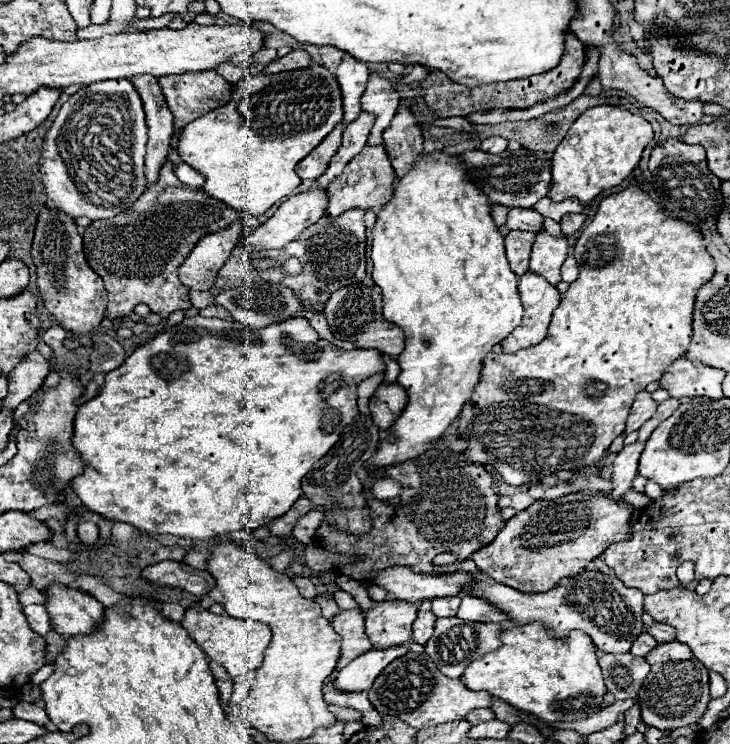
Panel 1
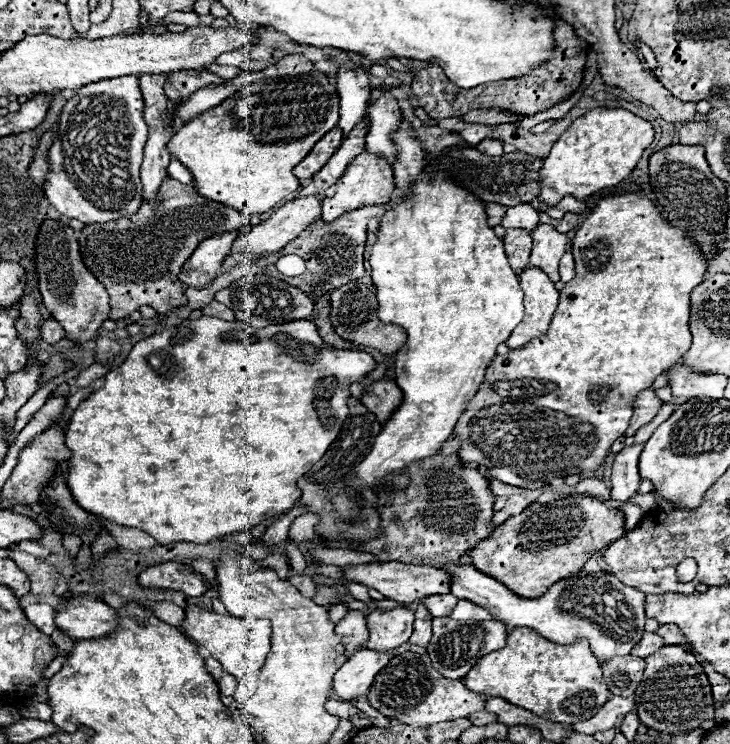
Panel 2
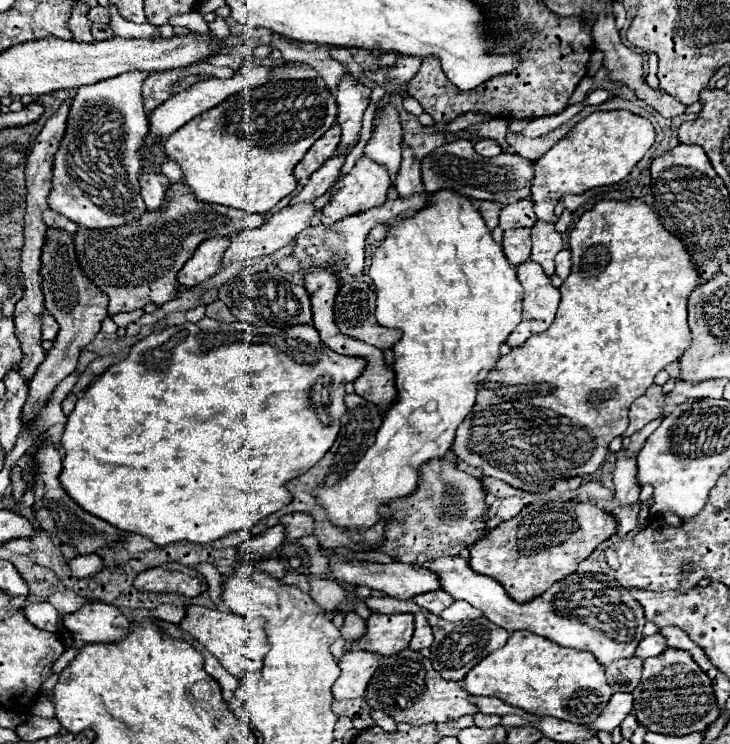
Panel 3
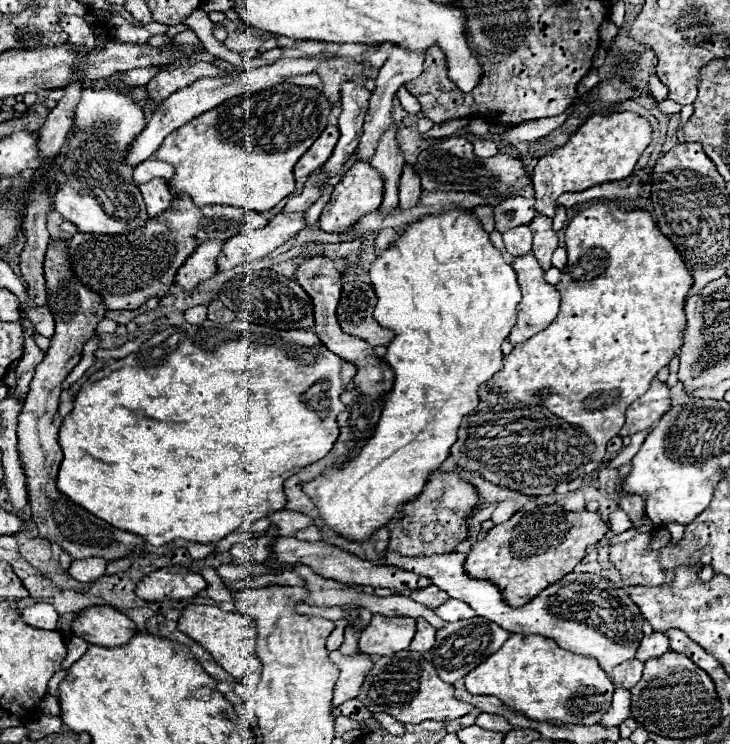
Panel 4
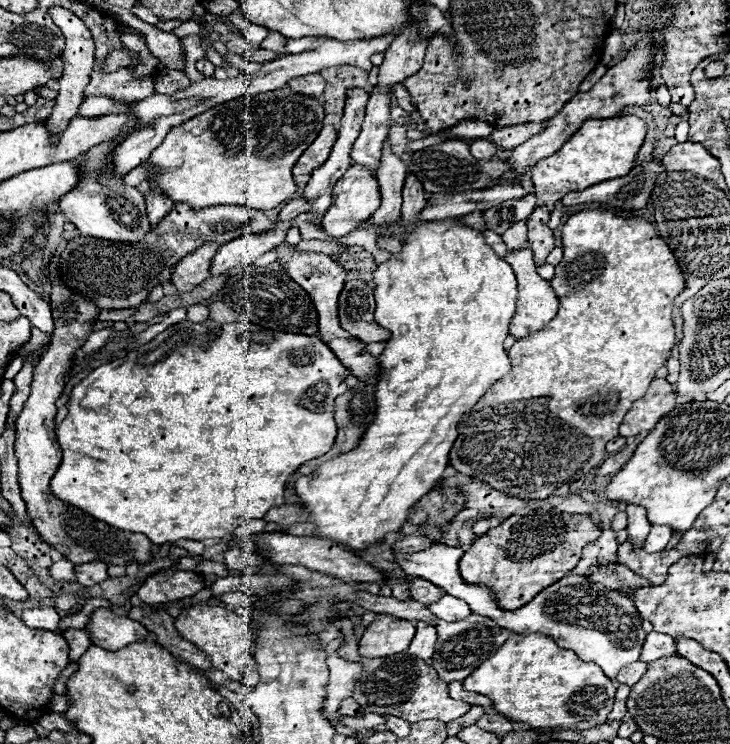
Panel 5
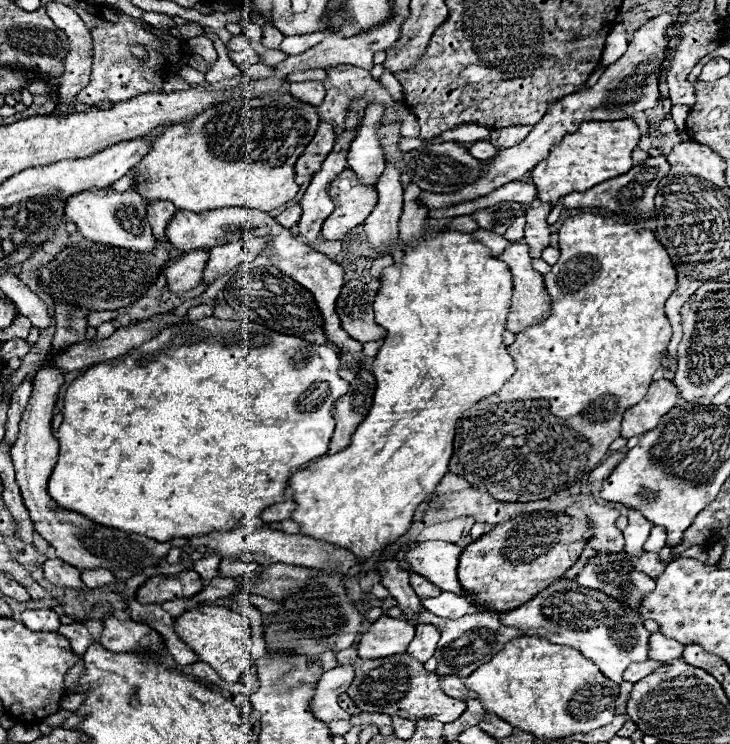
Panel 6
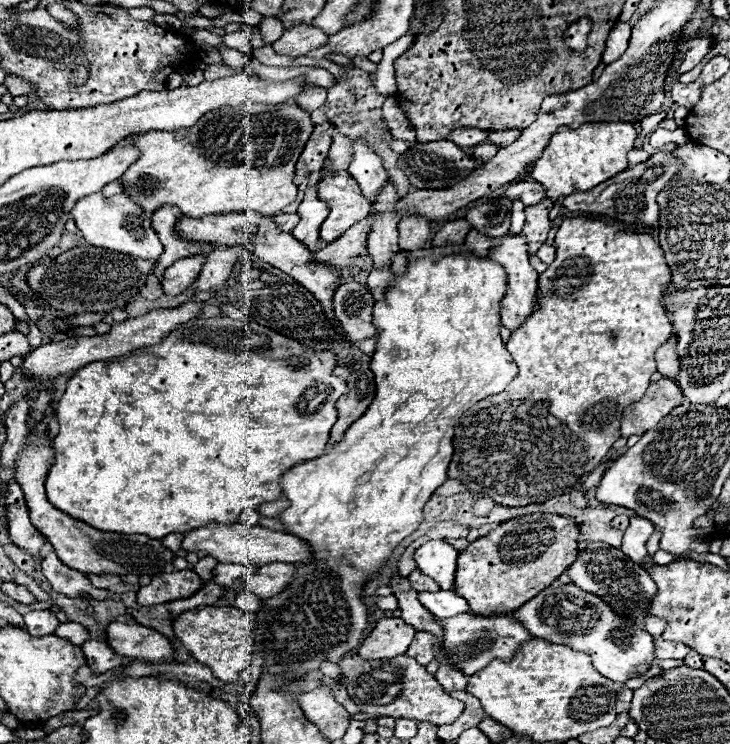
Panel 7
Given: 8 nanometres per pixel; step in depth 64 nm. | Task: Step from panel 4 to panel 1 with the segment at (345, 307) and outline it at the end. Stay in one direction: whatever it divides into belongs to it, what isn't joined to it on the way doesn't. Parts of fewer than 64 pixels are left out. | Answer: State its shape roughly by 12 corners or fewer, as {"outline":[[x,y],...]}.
{"outline":[[378,286],[336,290],[324,316],[334,338],[396,358],[404,330],[382,318]]}

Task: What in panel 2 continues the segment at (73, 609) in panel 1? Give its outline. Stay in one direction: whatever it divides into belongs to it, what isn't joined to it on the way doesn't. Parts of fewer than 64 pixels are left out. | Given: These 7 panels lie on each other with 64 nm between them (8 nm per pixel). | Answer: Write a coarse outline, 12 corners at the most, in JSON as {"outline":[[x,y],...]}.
{"outline":[[72,596],[56,626],[74,640],[106,638],[120,624],[114,608]]}

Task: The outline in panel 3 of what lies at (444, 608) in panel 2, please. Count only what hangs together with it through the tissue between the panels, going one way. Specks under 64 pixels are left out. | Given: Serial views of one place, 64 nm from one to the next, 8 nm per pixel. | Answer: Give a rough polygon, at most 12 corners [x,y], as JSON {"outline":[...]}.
{"outline":[[432,590],[412,598],[432,614],[452,604],[444,590]]}

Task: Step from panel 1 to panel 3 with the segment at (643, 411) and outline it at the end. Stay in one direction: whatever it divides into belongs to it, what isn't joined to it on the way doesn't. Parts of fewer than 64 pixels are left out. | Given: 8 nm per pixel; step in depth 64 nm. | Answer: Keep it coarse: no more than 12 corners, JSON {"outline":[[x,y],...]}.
{"outline":[[652,384],[630,406],[630,424],[622,436],[632,436],[660,418],[666,406],[662,386]]}

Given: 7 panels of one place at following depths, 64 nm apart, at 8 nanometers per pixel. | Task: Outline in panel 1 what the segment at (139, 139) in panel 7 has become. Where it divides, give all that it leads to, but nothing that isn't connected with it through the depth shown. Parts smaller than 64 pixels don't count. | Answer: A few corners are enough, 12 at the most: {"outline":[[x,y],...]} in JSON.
{"outline":[[320,64],[246,76],[182,128],[202,190],[260,216],[340,120]]}

